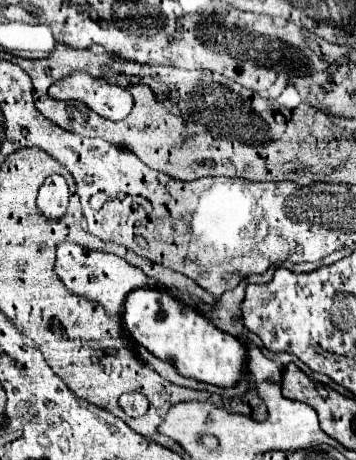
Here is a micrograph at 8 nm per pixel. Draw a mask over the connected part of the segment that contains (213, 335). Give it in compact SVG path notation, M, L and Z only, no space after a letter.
M134 289L124 301L124 325L134 341L160 359L174 361L178 373L216 387L234 387L246 371L246 347L220 331L198 309L160 289Z

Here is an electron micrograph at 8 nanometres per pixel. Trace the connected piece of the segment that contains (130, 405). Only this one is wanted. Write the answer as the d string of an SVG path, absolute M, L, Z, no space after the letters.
M124 393L118 403L130 417L140 417L148 411L148 399L142 393Z

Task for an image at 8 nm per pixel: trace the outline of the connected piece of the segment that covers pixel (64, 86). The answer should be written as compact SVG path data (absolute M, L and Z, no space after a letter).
M86 71L70 73L68 77L50 85L50 97L82 101L94 113L110 121L126 119L134 107L134 99L128 89L116 81L94 79Z

